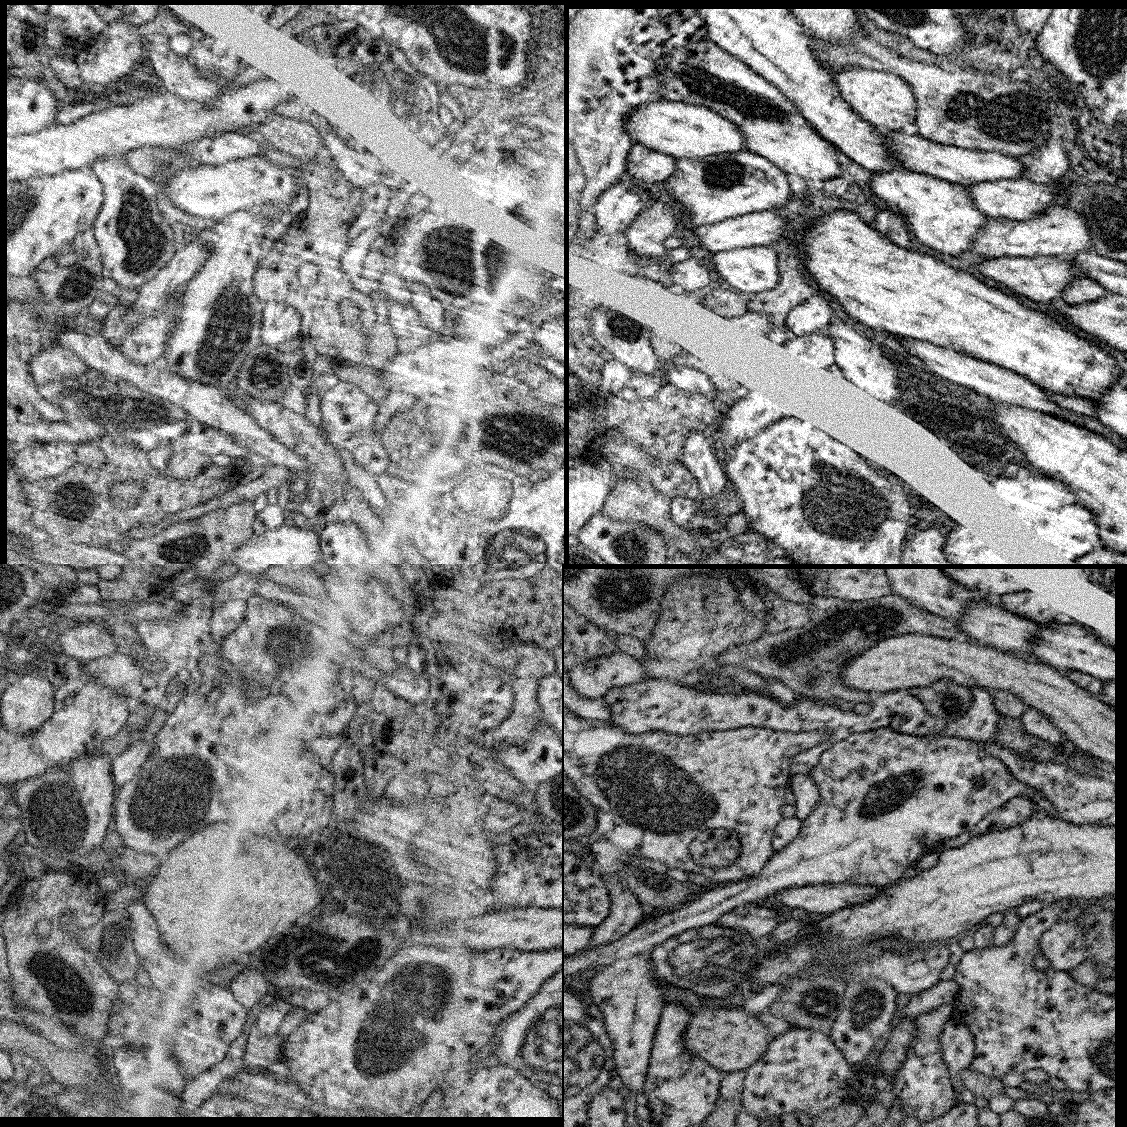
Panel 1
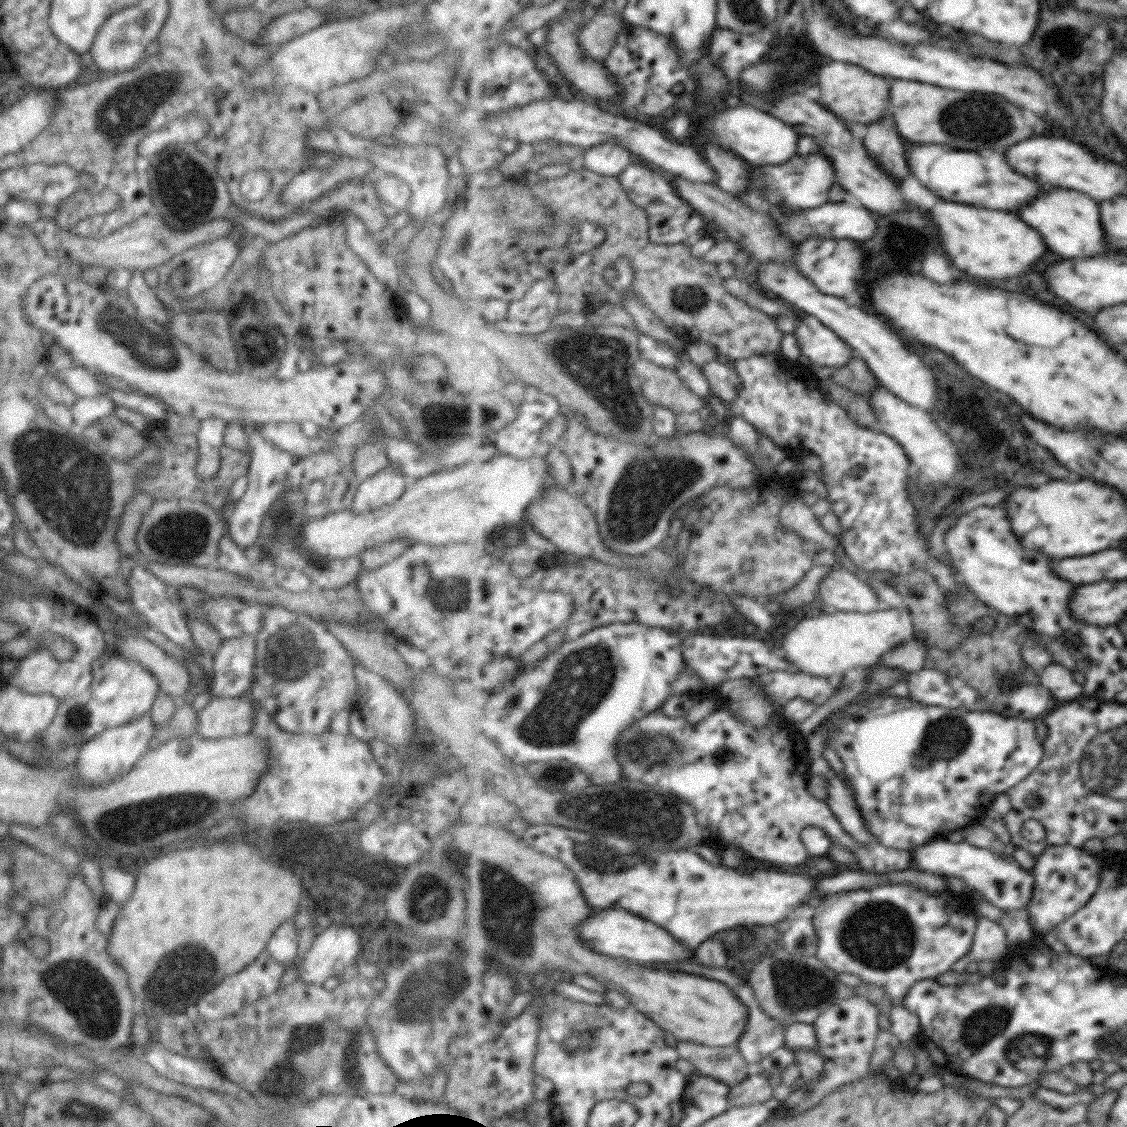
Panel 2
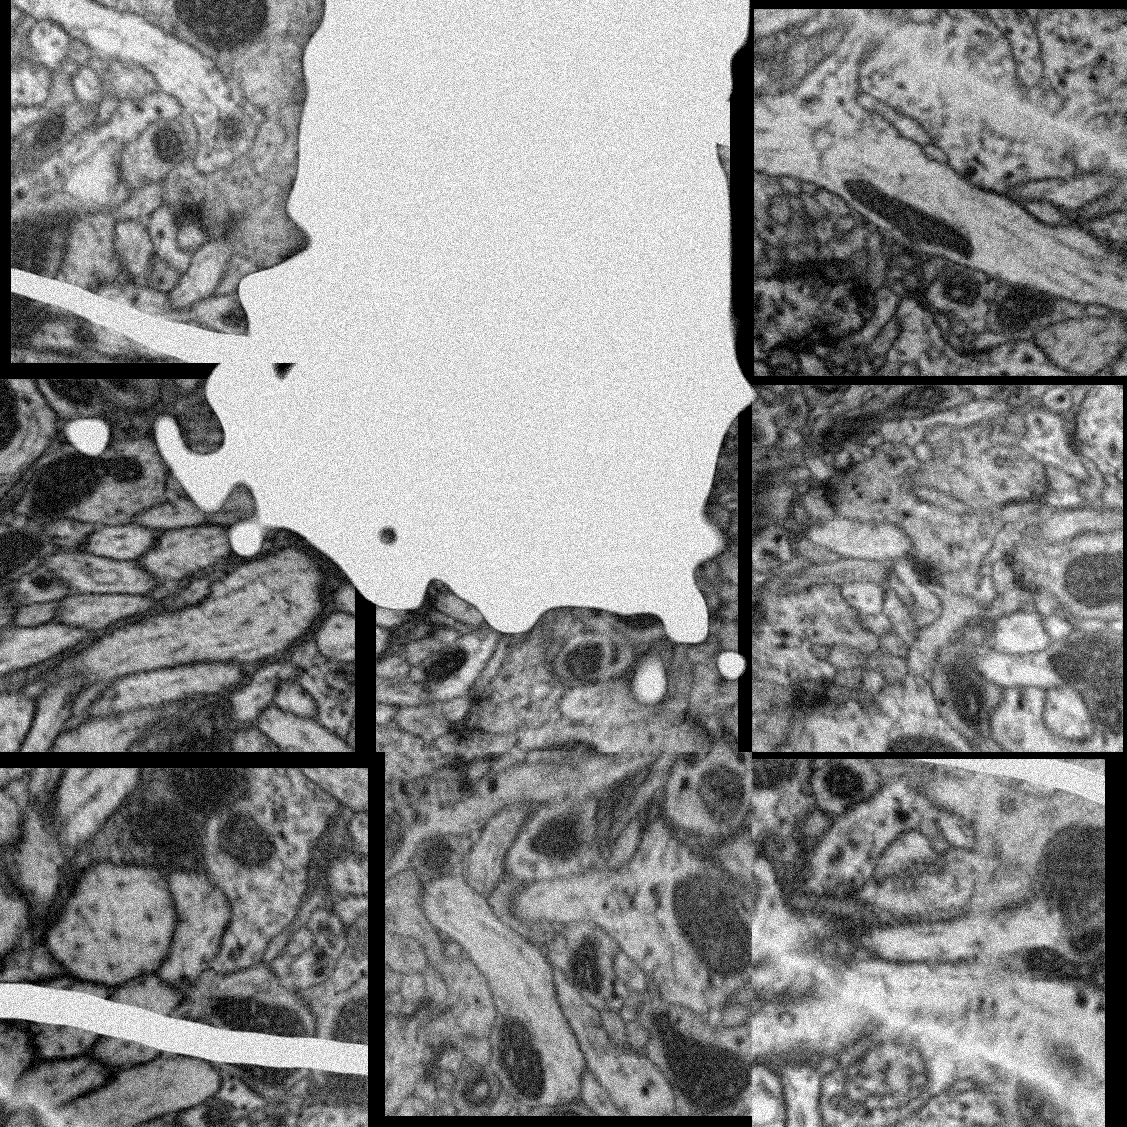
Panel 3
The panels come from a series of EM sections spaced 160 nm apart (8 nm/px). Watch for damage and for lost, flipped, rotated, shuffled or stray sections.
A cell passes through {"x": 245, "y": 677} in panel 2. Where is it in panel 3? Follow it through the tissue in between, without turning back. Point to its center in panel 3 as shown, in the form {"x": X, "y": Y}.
{"x": 868, "y": 598}

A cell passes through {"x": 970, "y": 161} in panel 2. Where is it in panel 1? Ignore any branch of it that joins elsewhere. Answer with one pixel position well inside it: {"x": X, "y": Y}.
{"x": 759, "y": 31}

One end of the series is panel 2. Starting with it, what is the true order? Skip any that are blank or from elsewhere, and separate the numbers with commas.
2, 1, 3

